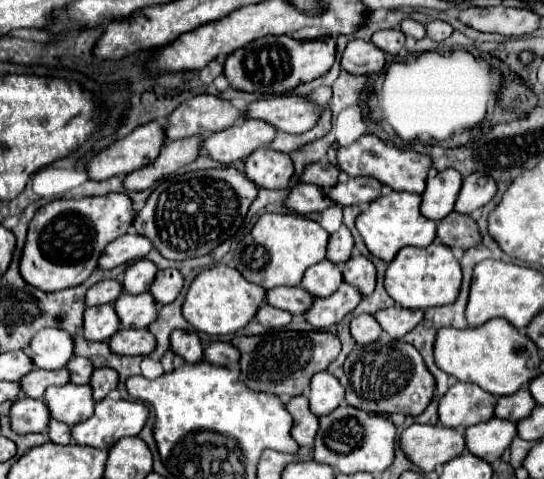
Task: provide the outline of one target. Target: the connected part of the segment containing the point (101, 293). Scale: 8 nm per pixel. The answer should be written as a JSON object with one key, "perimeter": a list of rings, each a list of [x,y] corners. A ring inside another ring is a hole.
{"perimeter":[[[99,281],[85,293],[85,305],[93,307],[93,305],[113,303],[121,295],[121,291],[123,287],[119,281]]]}

